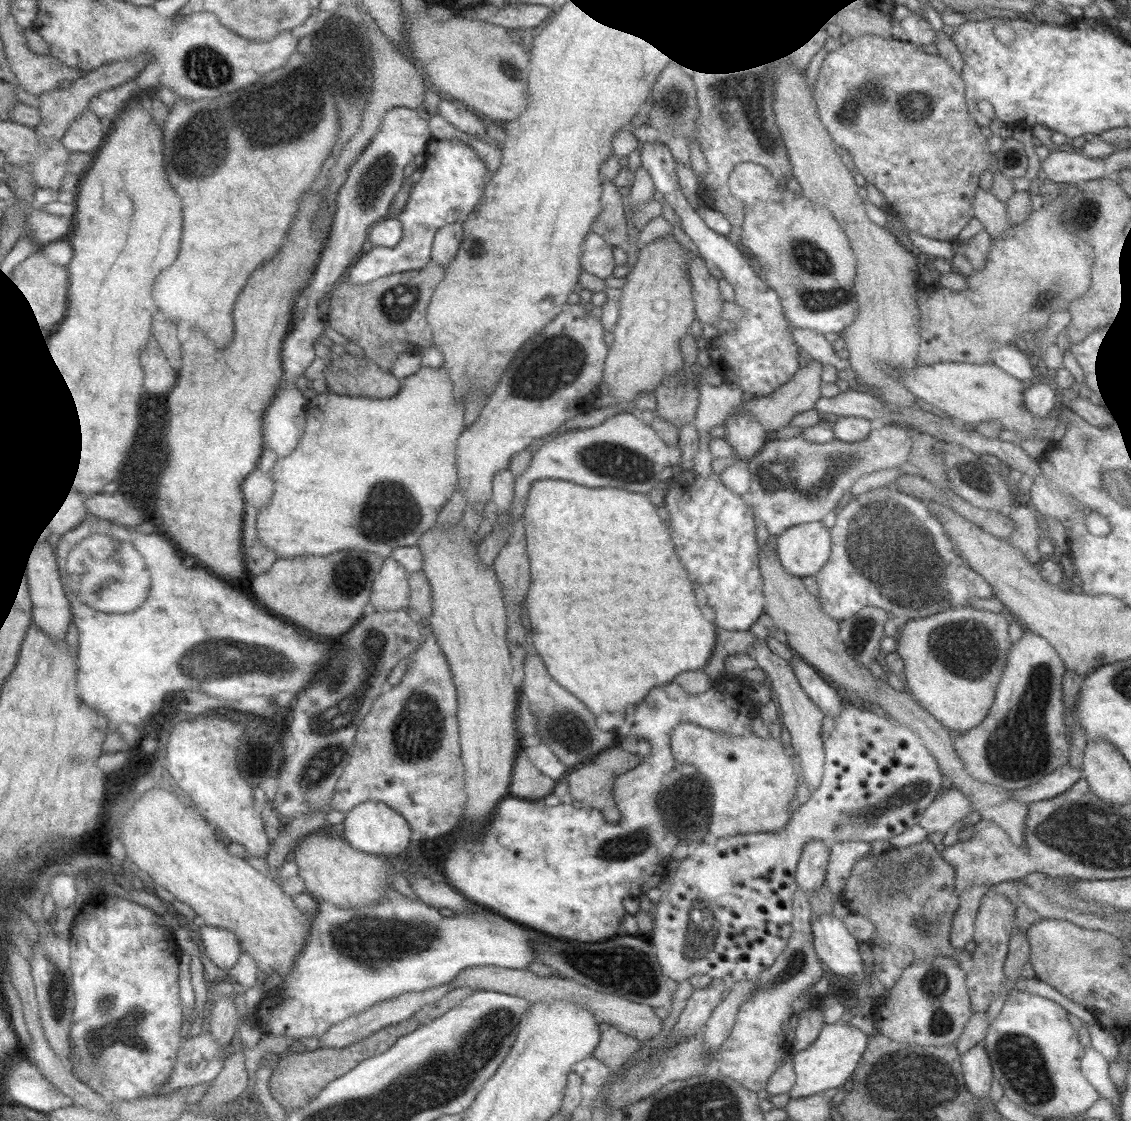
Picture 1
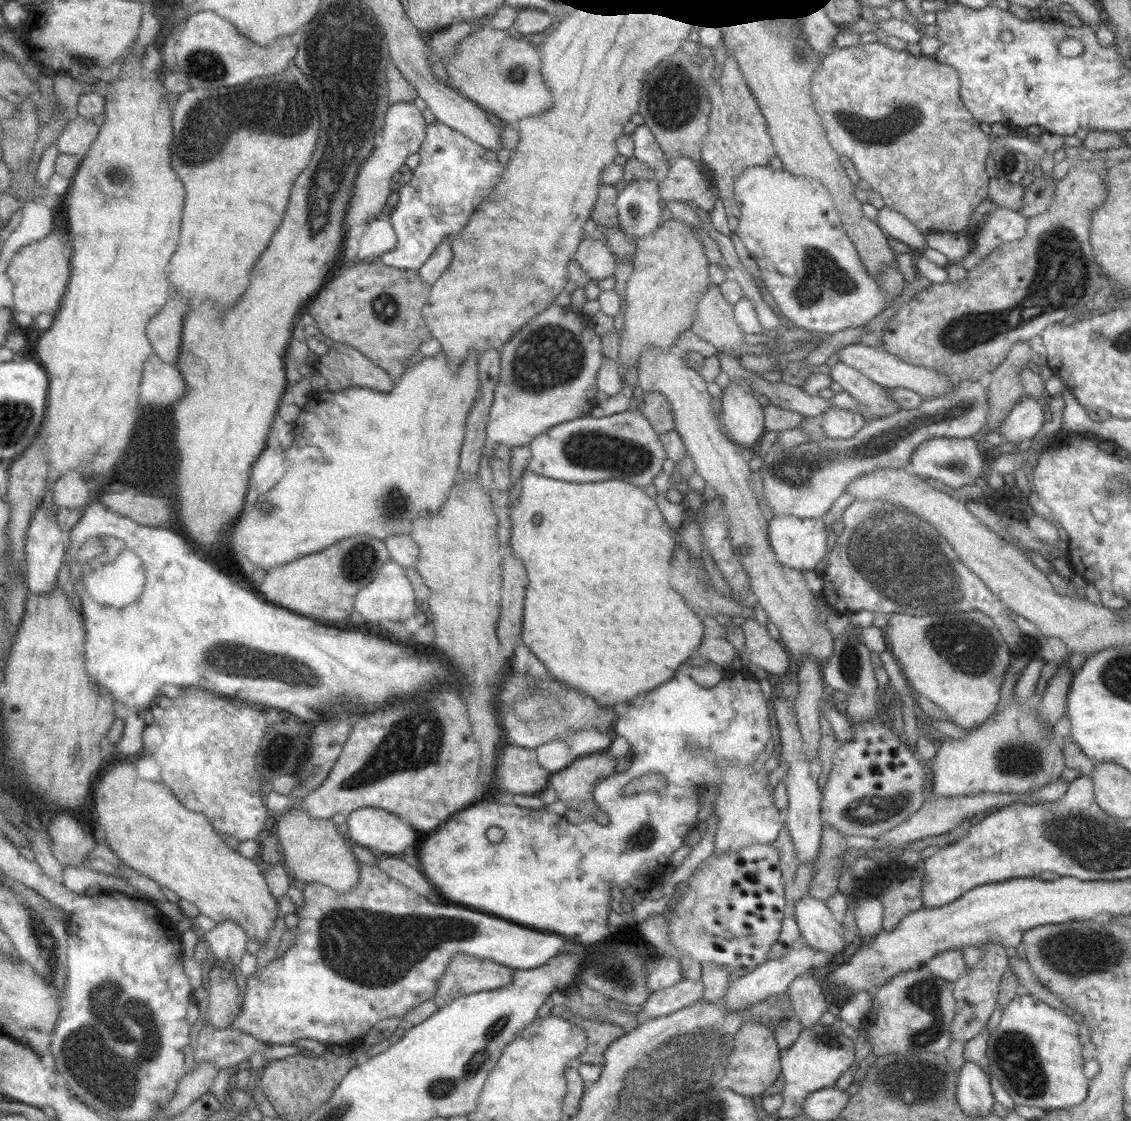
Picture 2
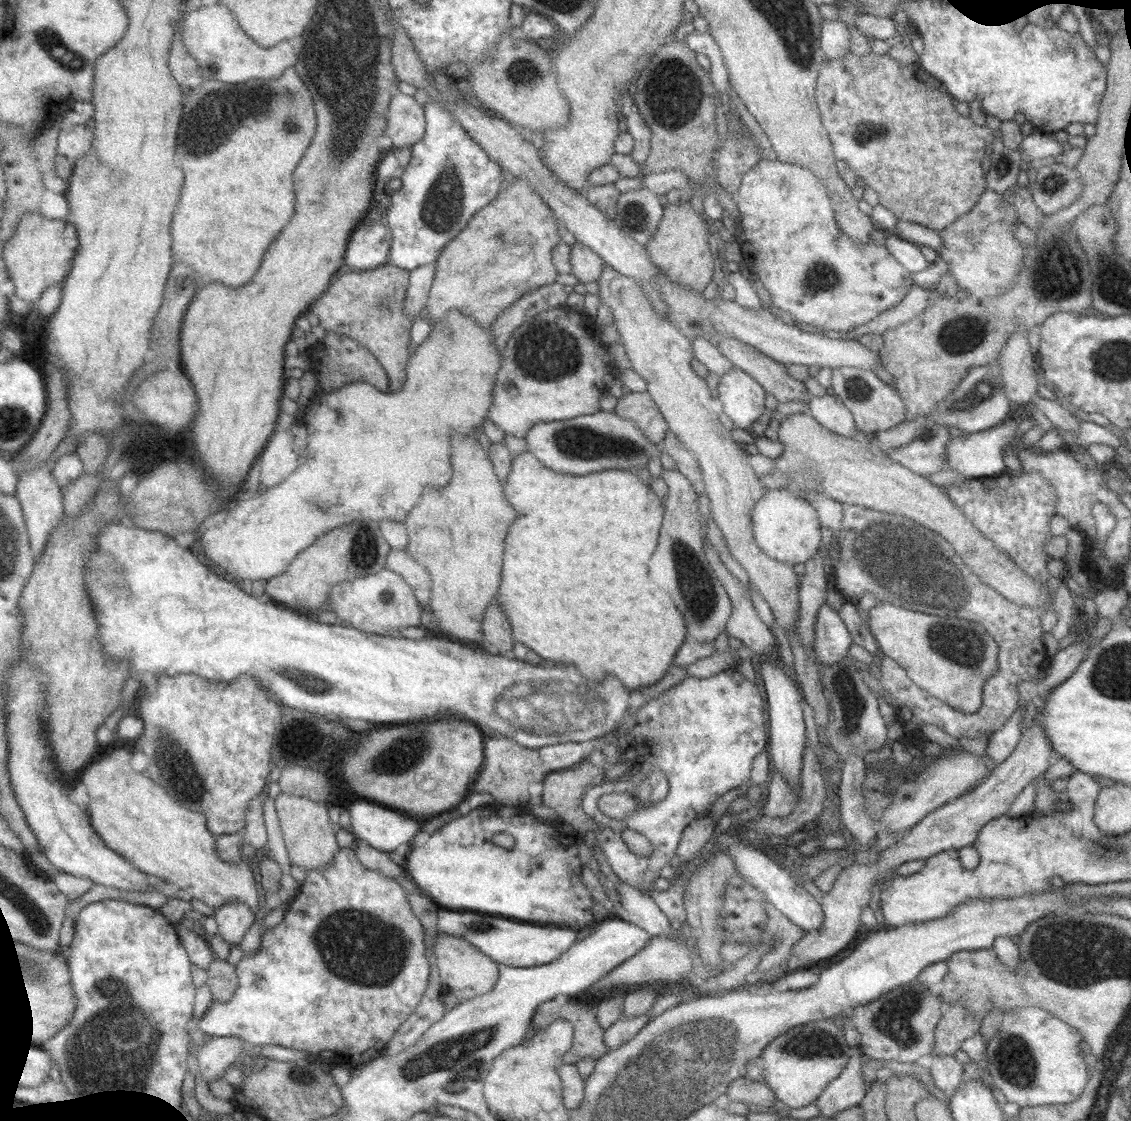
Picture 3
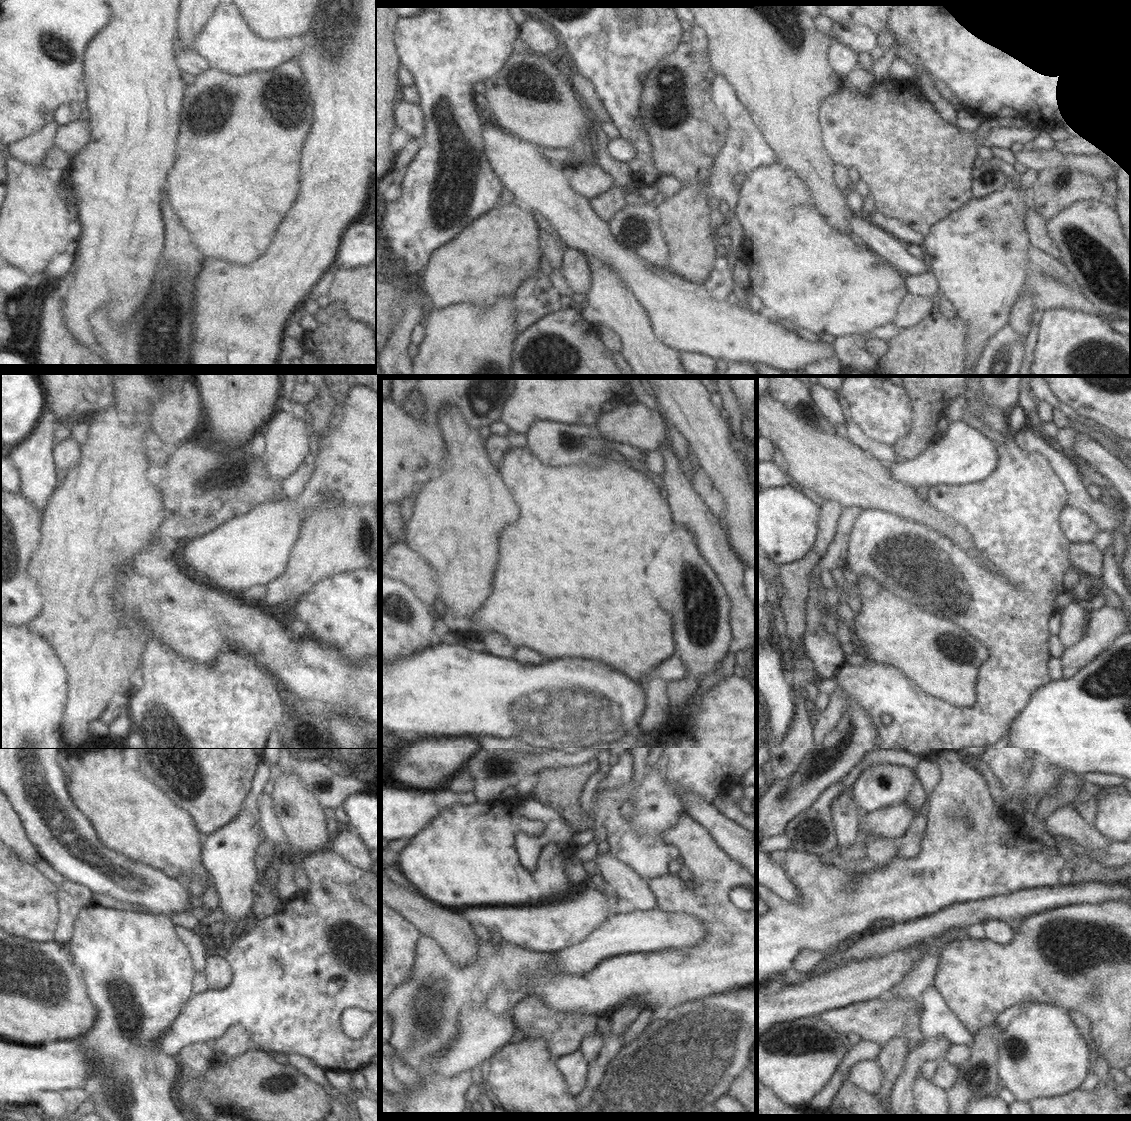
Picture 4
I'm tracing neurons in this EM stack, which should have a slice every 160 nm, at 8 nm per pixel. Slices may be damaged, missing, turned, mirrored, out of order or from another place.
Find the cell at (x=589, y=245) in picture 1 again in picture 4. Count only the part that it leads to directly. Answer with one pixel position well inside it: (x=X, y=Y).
(x=575, y=269)

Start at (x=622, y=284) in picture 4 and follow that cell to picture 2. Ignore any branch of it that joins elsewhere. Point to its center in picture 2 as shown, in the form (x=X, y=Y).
(x=780, y=592)

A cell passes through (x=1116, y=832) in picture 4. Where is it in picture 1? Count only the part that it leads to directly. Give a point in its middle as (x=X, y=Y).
(x=1109, y=776)

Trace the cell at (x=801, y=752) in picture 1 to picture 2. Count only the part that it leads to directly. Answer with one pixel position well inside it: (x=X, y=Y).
(x=762, y=650)

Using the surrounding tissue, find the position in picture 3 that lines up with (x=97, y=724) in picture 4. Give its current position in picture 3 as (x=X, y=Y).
(x=96, y=723)

